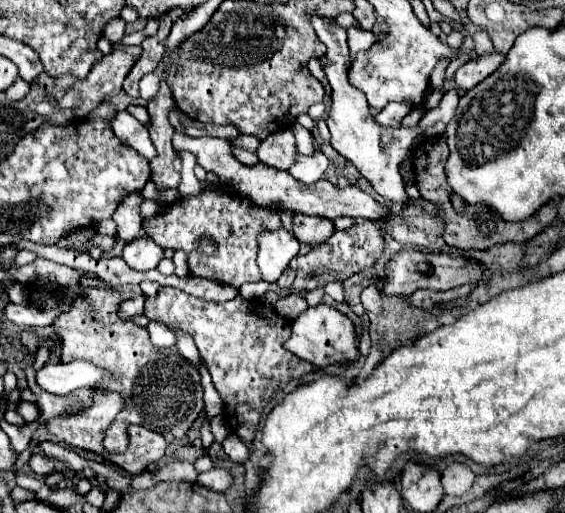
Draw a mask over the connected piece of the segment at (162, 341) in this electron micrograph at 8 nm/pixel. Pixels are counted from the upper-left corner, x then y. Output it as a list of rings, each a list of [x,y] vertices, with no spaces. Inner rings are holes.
[[[150,321],[148,325],[148,331],[150,331],[150,339],[152,343],[158,347],[158,349],[166,349],[166,347],[176,347],[176,335],[164,325],[164,323],[156,323],[156,321]],[[154,329],[160,329],[154,337]]]

